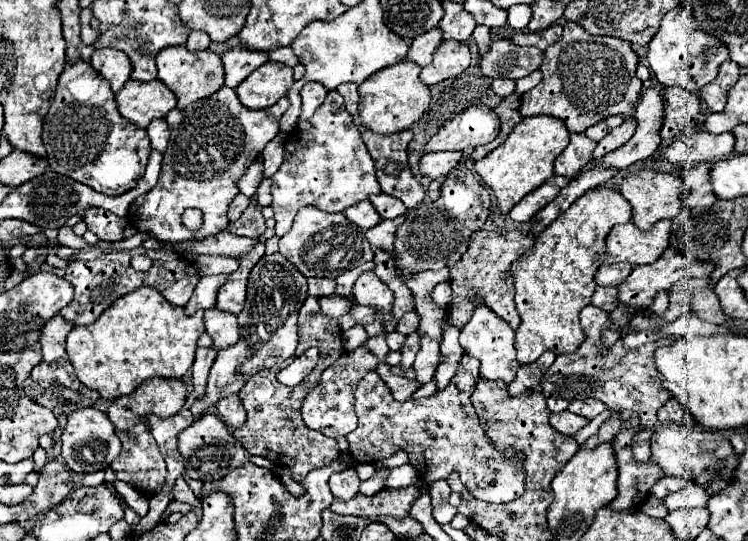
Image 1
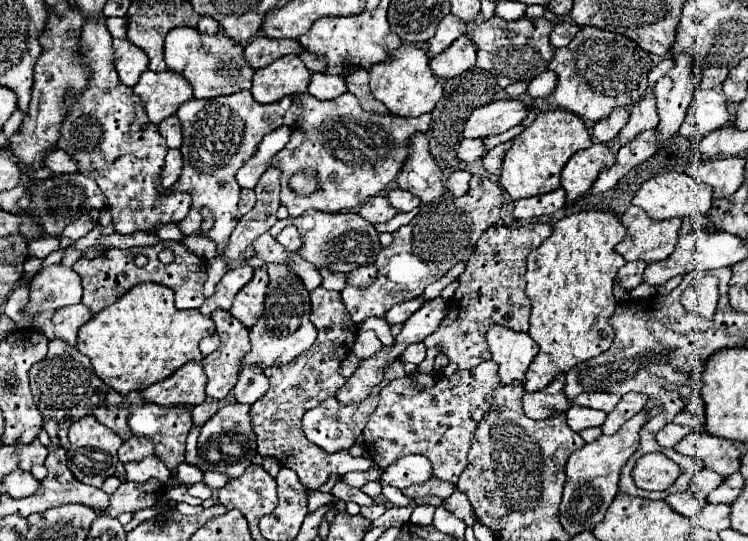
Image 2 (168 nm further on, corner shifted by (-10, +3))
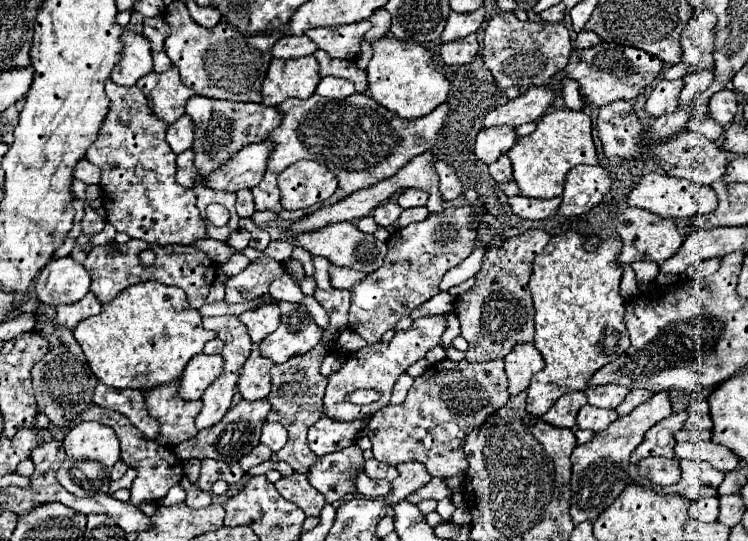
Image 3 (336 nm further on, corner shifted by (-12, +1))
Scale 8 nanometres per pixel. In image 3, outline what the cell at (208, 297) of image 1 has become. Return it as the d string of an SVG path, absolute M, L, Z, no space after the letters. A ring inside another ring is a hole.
M276 260L266 262L252 262L248 268L244 268L240 274L232 276L226 282L226 302L238 304L238 302L252 302L268 292L268 286L272 280L276 280L284 272L284 266Z

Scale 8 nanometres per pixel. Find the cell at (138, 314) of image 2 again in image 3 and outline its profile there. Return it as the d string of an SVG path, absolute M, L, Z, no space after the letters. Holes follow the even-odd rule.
M140 282L136 286L128 286L110 304L104 304L98 316L80 322L74 328L74 338L82 346L92 372L102 384L116 390L124 390L124 388L148 390L152 386L178 380L182 376L184 366L204 350L204 344L208 340L216 338L216 332L206 330L202 326L200 312L188 308L186 294L180 288L166 286L160 282Z

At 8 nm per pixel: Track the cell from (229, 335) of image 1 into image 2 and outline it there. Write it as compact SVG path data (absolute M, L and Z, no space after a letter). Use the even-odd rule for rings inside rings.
M214 310L210 318L216 324L216 334L220 336L218 352L204 358L204 370L208 376L206 396L212 400L222 400L236 386L240 374L240 362L250 352L248 328L244 328L226 310Z

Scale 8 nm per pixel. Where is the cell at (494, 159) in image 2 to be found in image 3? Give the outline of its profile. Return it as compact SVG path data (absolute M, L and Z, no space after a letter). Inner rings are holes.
M502 154L494 164L488 166L490 168L490 174L494 180L498 180L496 184L508 194L508 196L516 196L518 194L518 188L516 188L516 182L512 180L512 166L510 166L510 160L506 154Z

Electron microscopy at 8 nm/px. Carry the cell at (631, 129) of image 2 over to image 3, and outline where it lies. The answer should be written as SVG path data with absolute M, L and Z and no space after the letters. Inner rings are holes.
M660 80L654 86L652 94L648 96L644 110L654 118L674 112L678 106L678 94L682 88L684 88L682 80Z

